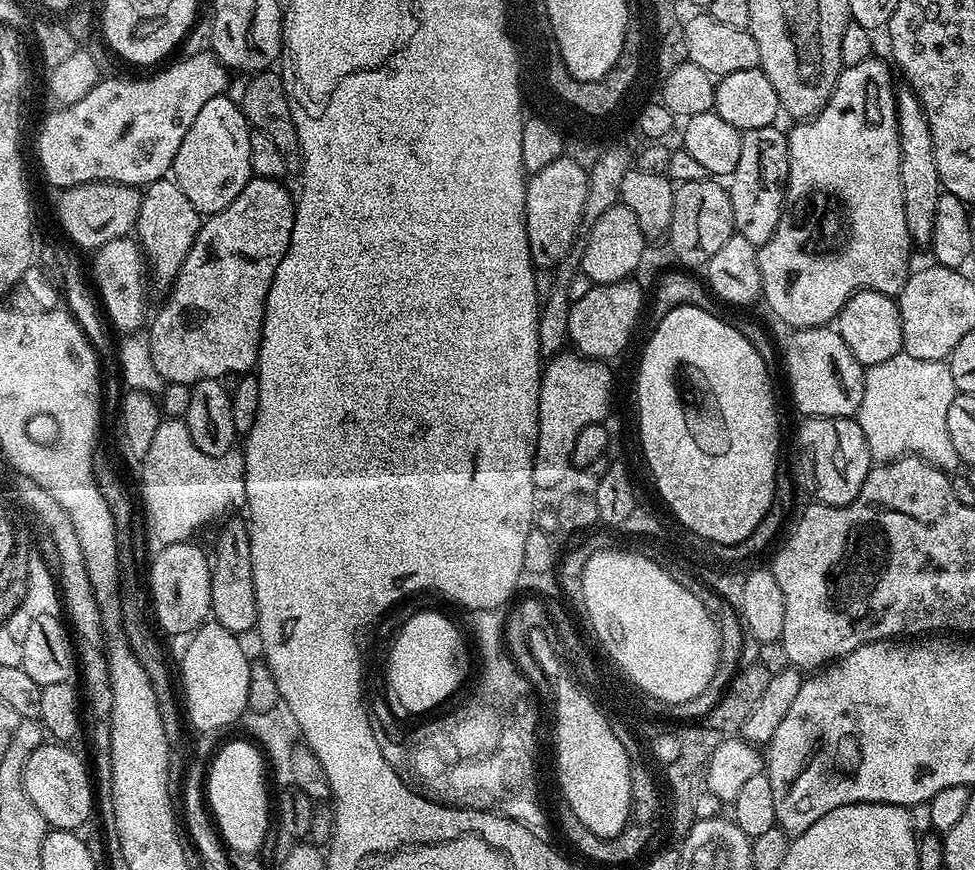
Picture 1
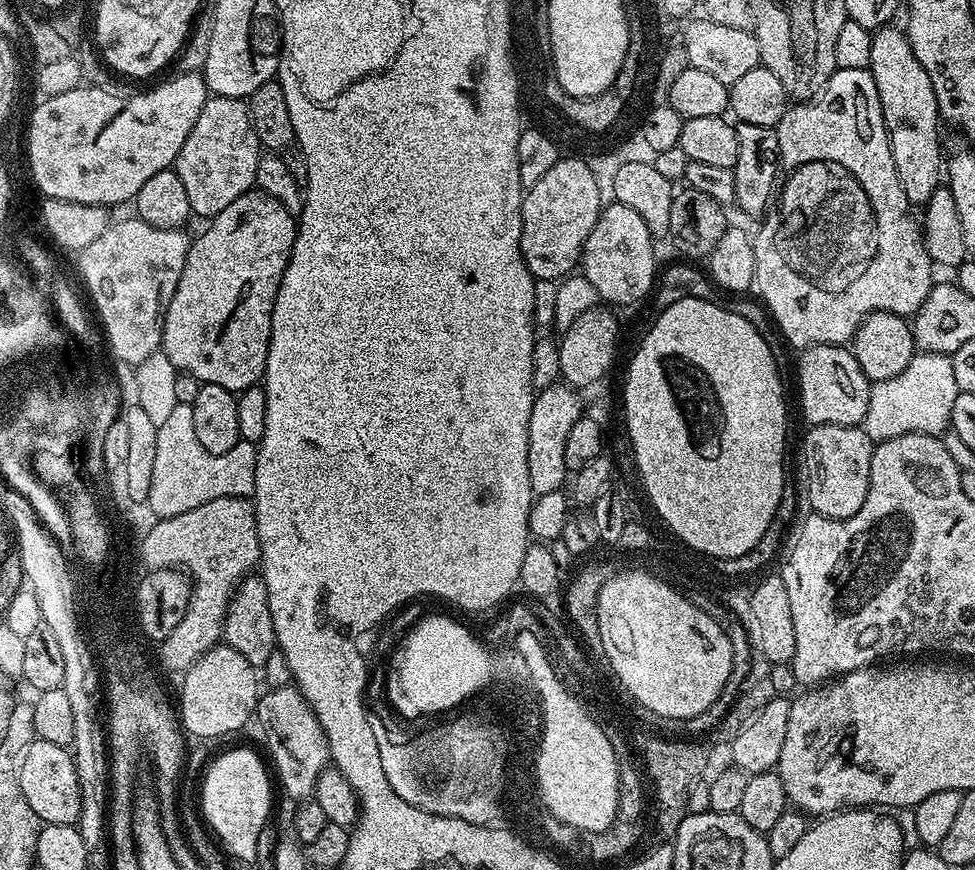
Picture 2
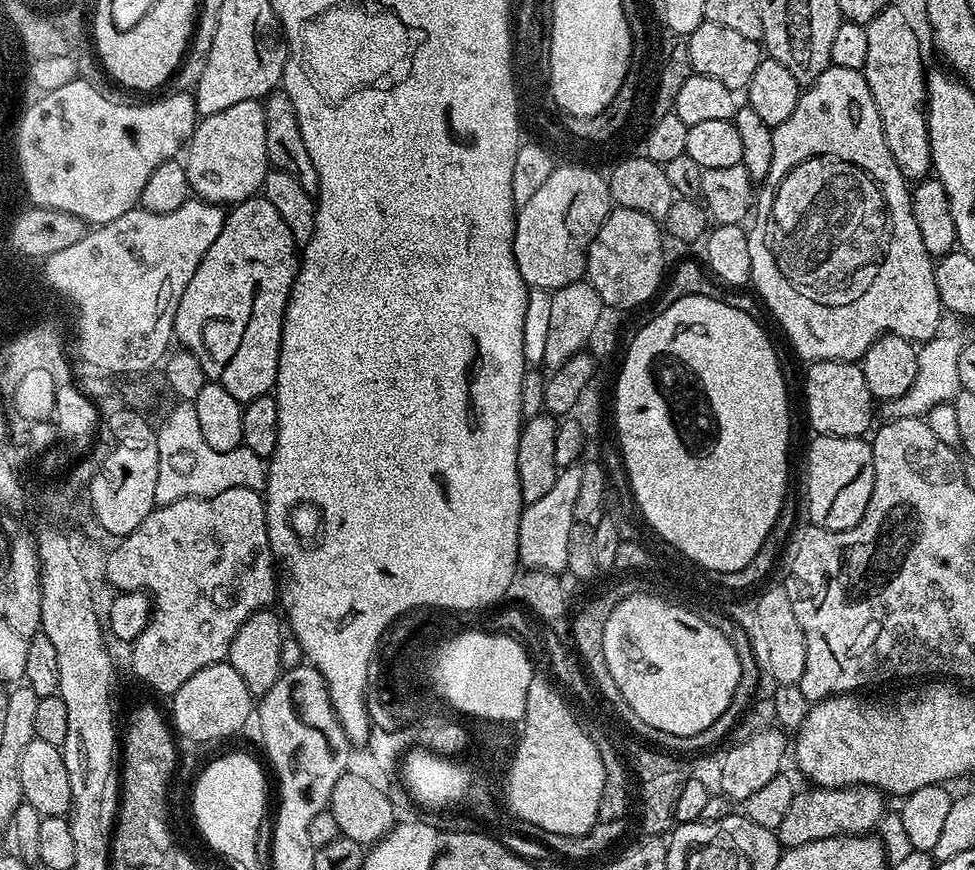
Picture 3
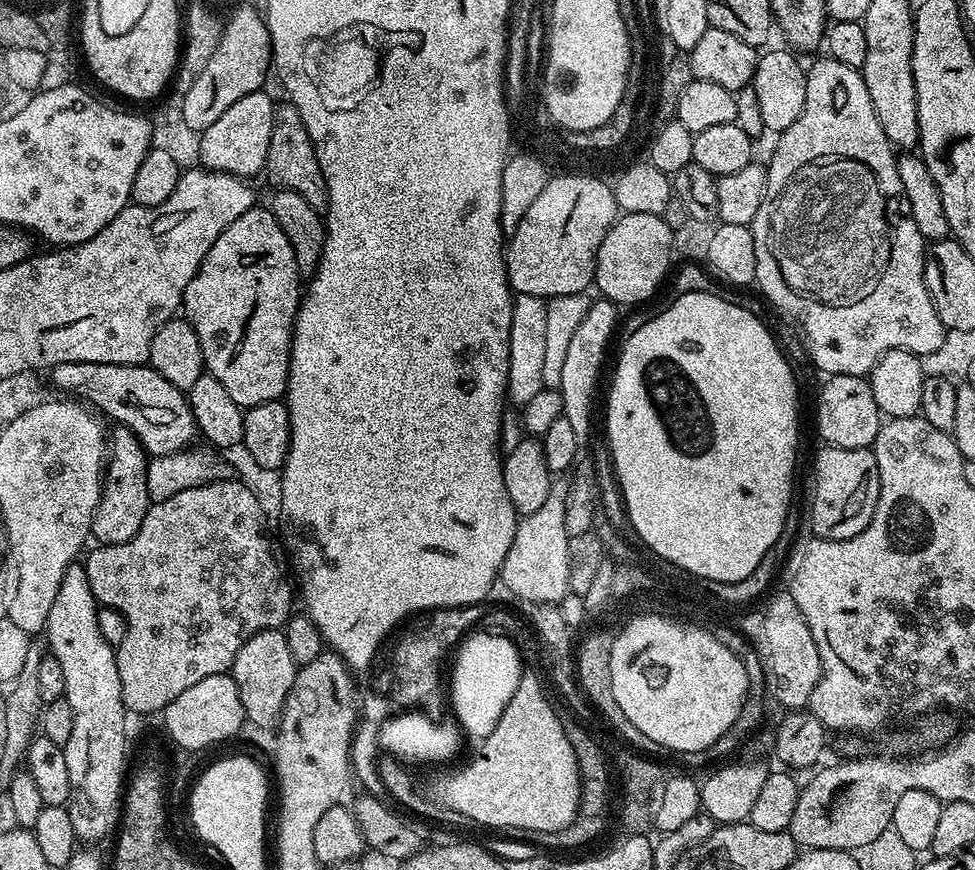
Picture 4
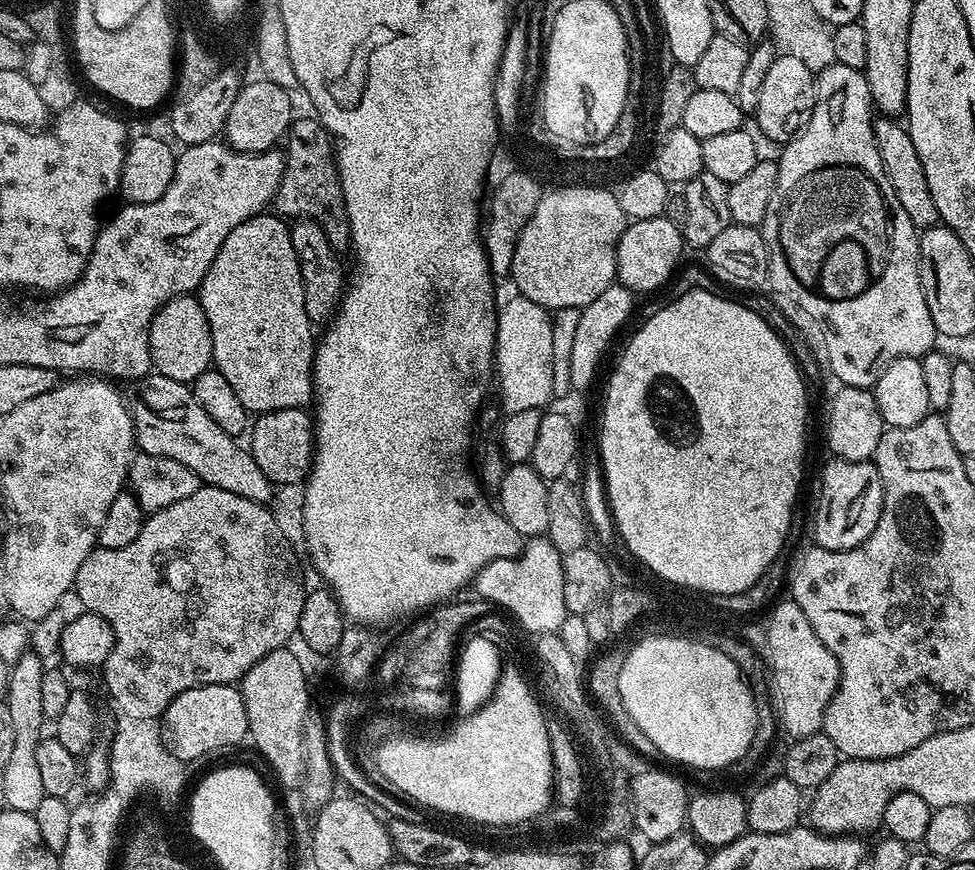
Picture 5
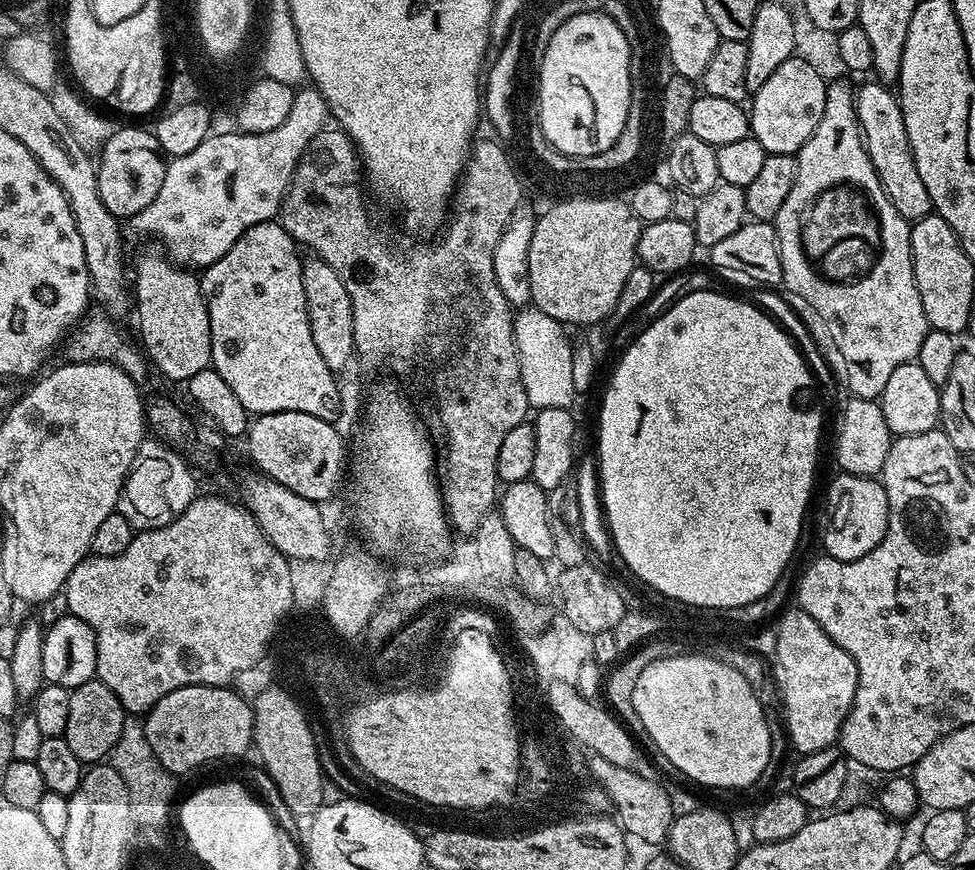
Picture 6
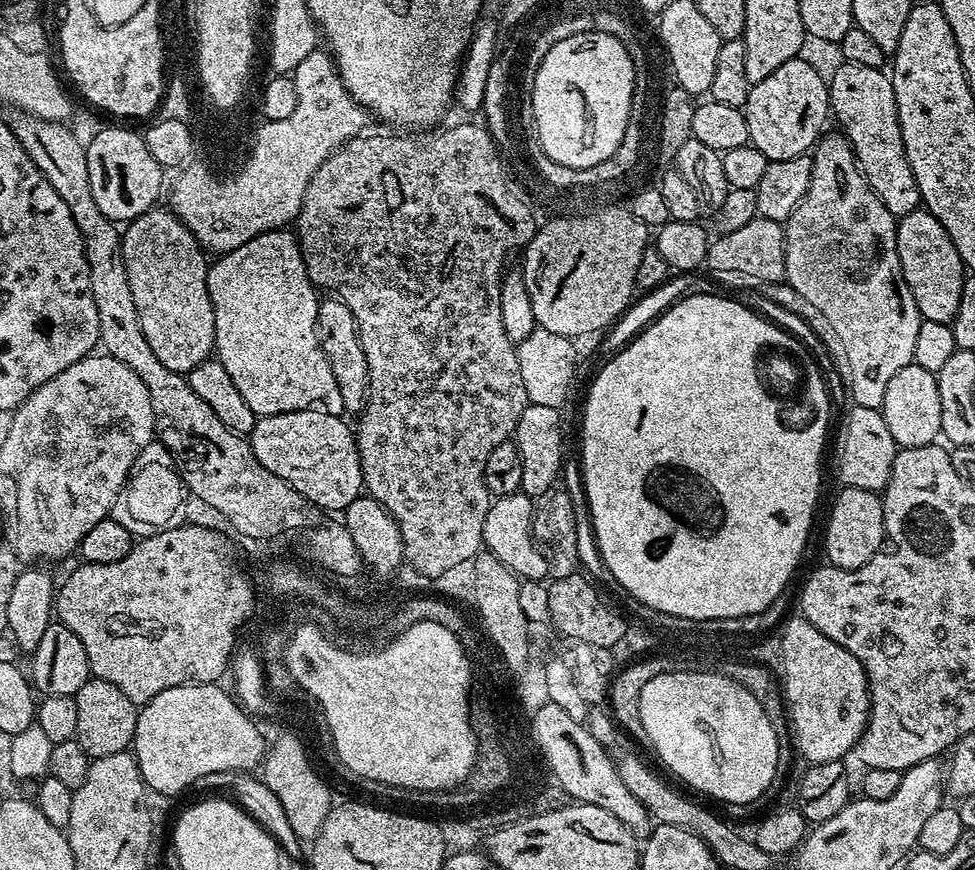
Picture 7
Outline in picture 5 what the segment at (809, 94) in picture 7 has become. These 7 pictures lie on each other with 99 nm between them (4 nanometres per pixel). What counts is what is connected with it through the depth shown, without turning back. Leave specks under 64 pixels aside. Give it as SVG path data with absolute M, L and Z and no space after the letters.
M777 55L762 82L762 94L758 94L758 106L754 113L759 135L768 140L777 140L783 146L792 140L810 122L816 101L816 76L805 63L790 56Z

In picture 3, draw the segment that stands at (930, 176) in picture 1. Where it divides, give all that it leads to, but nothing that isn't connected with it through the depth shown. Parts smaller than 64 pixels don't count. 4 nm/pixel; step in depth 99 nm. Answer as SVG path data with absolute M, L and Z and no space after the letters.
M895 6L883 8L866 25L866 38L870 41L870 51L866 54L862 71L870 86L874 106L878 106L878 118L882 122L886 146L890 146L890 154L894 154L894 162L898 162L898 170L902 170L904 177L910 182L919 182L932 172L932 151L928 133L928 81L924 60L920 57L920 40L916 37L907 14Z

